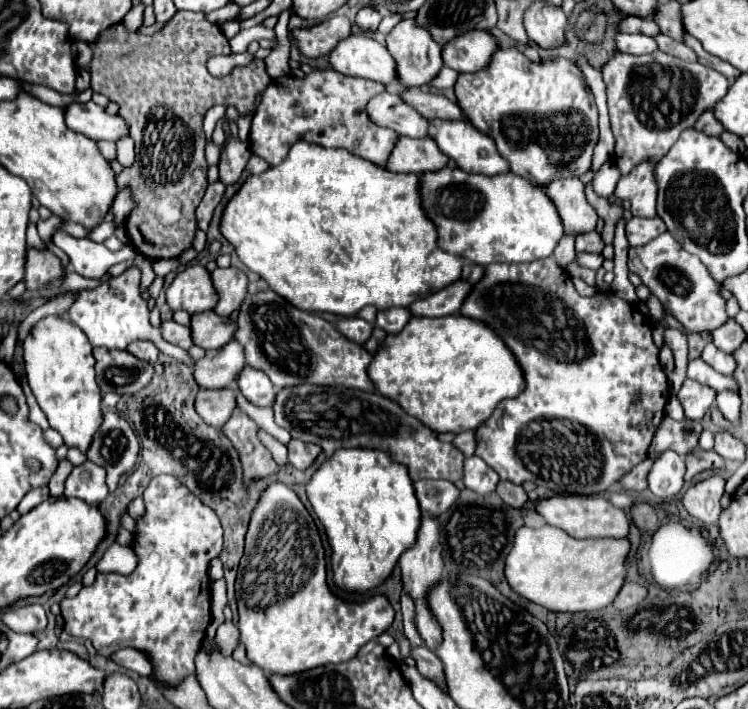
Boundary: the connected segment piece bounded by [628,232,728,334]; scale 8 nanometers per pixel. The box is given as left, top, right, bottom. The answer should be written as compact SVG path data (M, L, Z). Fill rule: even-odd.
M666 232L648 242L646 246L630 248L628 268L640 276L642 284L646 284L650 292L658 296L658 300L664 304L664 310L672 314L684 326L686 332L700 334L702 330L716 330L728 320L724 310L726 300L720 298L718 284L712 280L698 256L692 256L682 250L682 246L672 238L672 234Z

